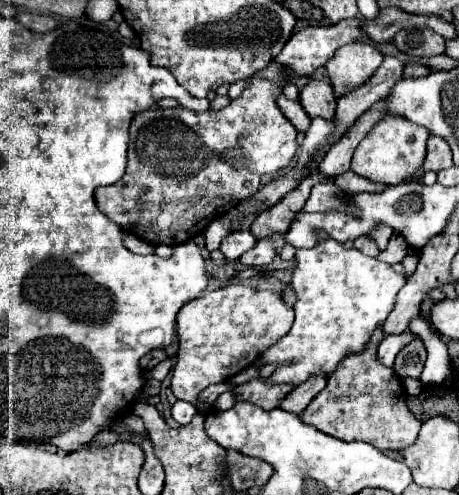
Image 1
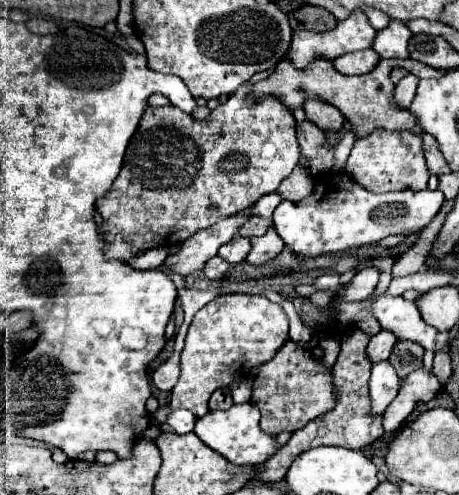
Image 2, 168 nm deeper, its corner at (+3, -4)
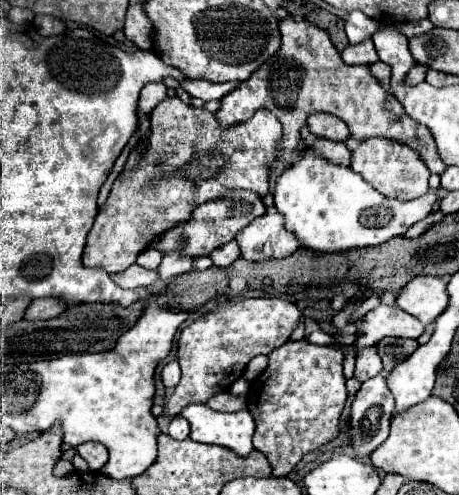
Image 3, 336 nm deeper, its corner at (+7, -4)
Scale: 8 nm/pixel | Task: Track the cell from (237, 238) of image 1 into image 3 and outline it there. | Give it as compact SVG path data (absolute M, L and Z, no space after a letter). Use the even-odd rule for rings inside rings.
M229 241L229 243L217 247L211 253L211 261L217 267L229 267L237 257L239 257L239 245L237 245L237 241Z

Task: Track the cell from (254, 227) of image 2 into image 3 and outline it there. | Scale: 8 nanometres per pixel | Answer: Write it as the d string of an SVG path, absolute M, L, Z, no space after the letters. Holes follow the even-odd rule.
M229 191L223 197L217 197L213 201L199 205L197 209L193 209L191 221L185 221L181 225L175 225L173 229L167 229L161 237L157 237L157 241L153 241L151 247L161 251L163 255L177 253L177 255L193 257L193 259L207 257L215 247L235 239L235 235L245 225L249 225L253 219L261 217L263 213L265 213L265 205L263 205L263 199L257 197L257 193L253 193L253 191Z

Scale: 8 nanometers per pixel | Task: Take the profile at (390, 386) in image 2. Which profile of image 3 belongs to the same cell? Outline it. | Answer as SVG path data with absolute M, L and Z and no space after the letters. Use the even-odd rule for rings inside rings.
M377 375L369 381L365 381L361 385L361 389L357 391L355 395L355 401L353 401L353 407L351 407L351 433L349 433L349 441L351 441L351 447L355 451L355 455L359 459L363 457L369 457L389 435L389 419L391 419L391 413L393 413L393 395L385 383L385 375Z

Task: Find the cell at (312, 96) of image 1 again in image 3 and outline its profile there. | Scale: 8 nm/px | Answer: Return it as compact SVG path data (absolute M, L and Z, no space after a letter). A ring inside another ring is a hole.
M315 113L307 119L307 127L315 137L331 139L331 141L347 141L351 137L349 127L335 115L329 113Z

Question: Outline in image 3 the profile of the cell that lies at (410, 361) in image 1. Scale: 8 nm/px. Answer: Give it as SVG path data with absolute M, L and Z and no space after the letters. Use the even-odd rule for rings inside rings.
M385 337L375 347L377 347L377 353L379 353L381 361L383 361L383 371L389 373L397 363L405 361L419 347L419 343L415 339Z

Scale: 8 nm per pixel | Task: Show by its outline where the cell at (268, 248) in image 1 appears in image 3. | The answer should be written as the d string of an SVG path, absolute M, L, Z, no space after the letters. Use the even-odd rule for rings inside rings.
M269 207L265 215L237 233L235 241L239 243L241 257L247 261L283 259L301 247L301 243L297 243L297 237L285 229L283 217L275 207Z

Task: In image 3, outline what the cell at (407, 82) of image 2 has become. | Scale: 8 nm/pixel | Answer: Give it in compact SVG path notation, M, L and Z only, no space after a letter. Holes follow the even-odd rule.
M415 63L405 77L405 83L407 85L417 85L419 81L425 81L425 73L427 73L427 67L421 65L421 63Z

